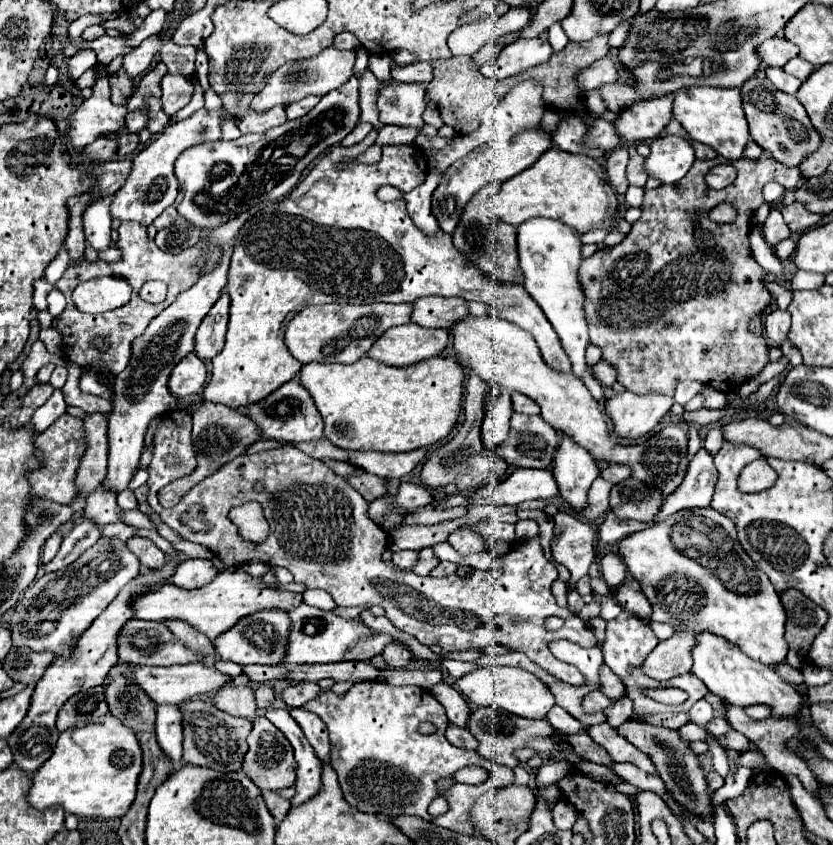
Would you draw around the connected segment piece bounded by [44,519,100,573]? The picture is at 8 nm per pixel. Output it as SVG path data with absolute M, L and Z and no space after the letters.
M84 519L84 521L76 523L72 527L72 531L64 537L64 541L60 545L60 551L56 553L56 559L46 563L44 569L50 573L50 571L60 571L60 569L68 567L84 551L88 551L98 541L98 537L100 537L100 527L94 521Z

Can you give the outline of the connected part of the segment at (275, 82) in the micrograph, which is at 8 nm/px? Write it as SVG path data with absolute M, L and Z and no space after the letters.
M334 47L324 49L320 55L304 59L304 61L296 61L296 63L288 63L282 65L266 83L266 87L258 93L258 97L252 101L252 107L256 111L266 111L274 105L288 105L294 101L300 101L306 95L326 95L328 91L340 87L342 83L346 83L352 75L354 69L354 59L356 53L354 51L338 51Z

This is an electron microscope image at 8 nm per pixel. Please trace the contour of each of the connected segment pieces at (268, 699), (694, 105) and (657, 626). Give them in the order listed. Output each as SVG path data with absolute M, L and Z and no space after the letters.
M260 685L254 695L256 695L256 705L258 707L262 707L262 709L272 707L272 703L274 703L274 691L272 691L270 685Z
M684 87L676 91L674 117L688 131L694 141L712 147L720 157L736 161L744 155L744 147L750 141L748 123L744 117L742 98L738 88Z
M651 621L649 625L659 641L666 640L673 635L673 627L669 624Z

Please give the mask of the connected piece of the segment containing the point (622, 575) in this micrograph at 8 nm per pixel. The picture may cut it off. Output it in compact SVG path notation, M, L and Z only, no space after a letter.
M606 553L600 565L602 565L602 577L610 587L622 585L622 581L626 579L626 565L616 553Z

